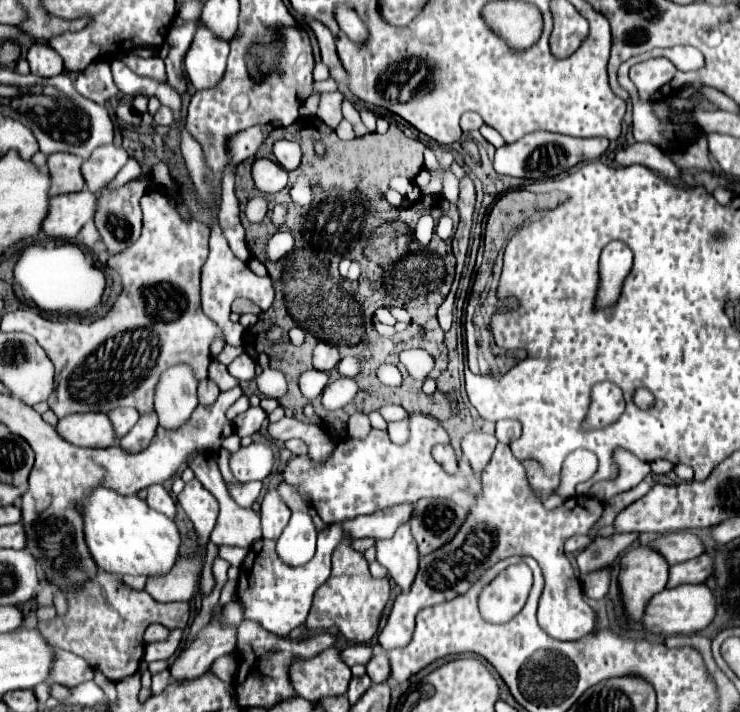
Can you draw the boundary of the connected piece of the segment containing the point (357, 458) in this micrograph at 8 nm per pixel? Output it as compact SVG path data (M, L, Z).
M426 414L410 416L410 440L404 446L394 444L386 432L372 430L364 440L340 440L334 454L324 464L314 464L306 456L296 456L284 466L284 480L310 496L326 524L366 516L376 510L420 498L450 498L454 478L432 458L434 444L450 442L442 424Z

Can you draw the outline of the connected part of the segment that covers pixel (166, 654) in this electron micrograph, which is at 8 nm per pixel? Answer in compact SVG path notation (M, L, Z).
M176 630L170 634L168 640L164 642L152 642L146 646L144 660L154 662L154 660L168 660L176 654Z

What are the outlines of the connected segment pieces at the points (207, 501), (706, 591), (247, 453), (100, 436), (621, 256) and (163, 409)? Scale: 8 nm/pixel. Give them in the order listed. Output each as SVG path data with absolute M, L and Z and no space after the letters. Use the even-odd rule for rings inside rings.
M192 480L178 494L178 502L184 508L184 512L188 514L188 518L194 522L198 542L206 544L208 536L216 524L216 518L218 518L216 498L200 482Z
M684 584L672 590L658 592L642 616L642 626L652 634L694 634L704 630L716 614L716 604L710 588L706 584Z
M252 442L248 448L240 448L230 456L230 472L238 482L264 480L274 464L276 454L266 442Z
M102 412L64 416L56 424L56 432L74 446L108 448L114 442L112 424Z
M610 242L600 256L598 304L610 306L618 300L624 278L632 268L632 250L624 242Z
M178 364L168 368L156 388L156 414L162 428L180 428L198 406L196 378L192 368Z

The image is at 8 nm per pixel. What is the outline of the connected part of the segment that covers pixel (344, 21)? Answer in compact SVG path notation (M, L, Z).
M338 6L336 8L336 20L340 24L340 28L348 34L350 40L354 42L364 42L368 32L366 32L366 26L362 24L362 20L358 18L358 14L354 12L354 8L348 8L348 6Z

